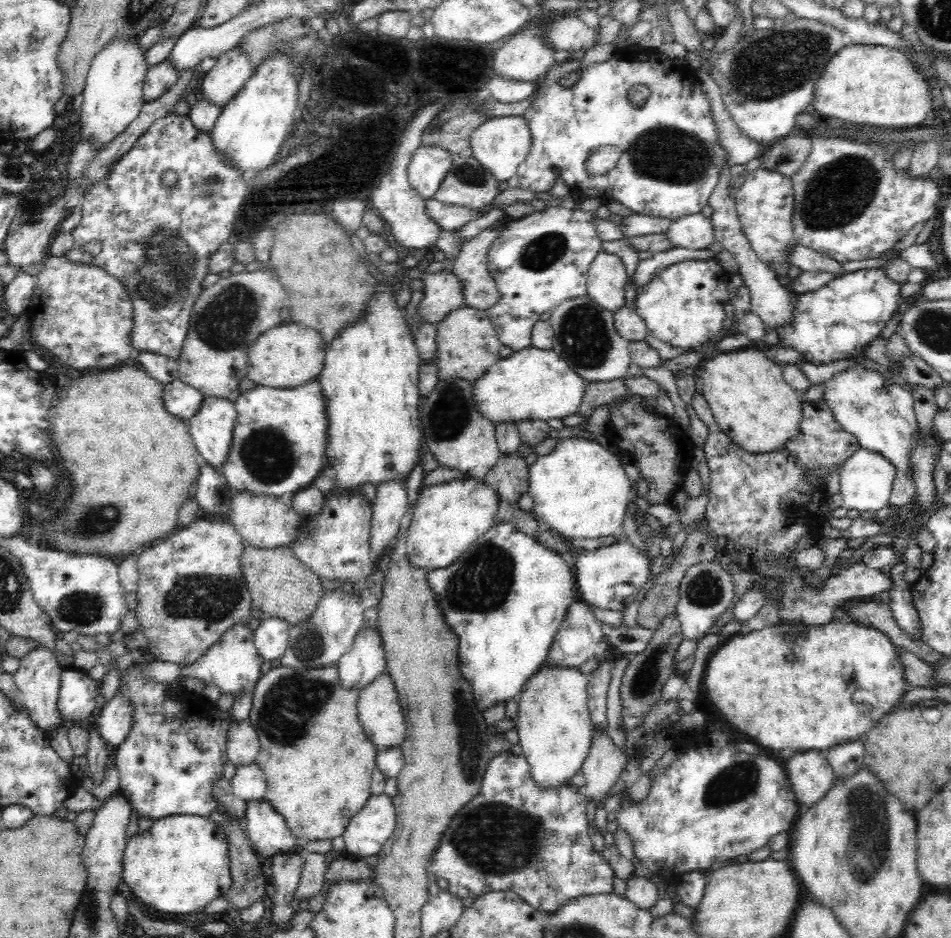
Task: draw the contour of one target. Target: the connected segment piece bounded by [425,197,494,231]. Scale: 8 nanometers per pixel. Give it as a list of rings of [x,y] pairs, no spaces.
[[[434,197],[425,199],[425,205],[425,213],[428,215],[428,218],[431,218],[439,228],[453,231],[460,228],[464,223],[487,213],[490,209],[494,209],[488,205],[479,207],[478,210],[473,211],[470,208],[447,205],[442,201],[434,199]]]

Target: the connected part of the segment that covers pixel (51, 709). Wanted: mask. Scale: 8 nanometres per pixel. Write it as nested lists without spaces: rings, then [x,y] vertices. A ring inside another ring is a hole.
[[[39,647],[19,662],[20,667],[13,674],[14,682],[20,691],[27,714],[31,722],[44,734],[50,737],[58,726],[65,726],[60,711],[57,709],[57,698],[61,687],[60,673],[64,668],[57,662],[57,656],[48,648]]]

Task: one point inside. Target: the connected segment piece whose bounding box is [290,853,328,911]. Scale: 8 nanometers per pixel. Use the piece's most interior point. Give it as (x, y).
(313, 873)

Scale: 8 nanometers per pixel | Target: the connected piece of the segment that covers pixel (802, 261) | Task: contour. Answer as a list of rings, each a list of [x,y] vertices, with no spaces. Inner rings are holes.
[[[801,244],[794,245],[787,252],[787,262],[803,271],[824,271],[836,273],[836,276],[845,272],[842,263]]]

